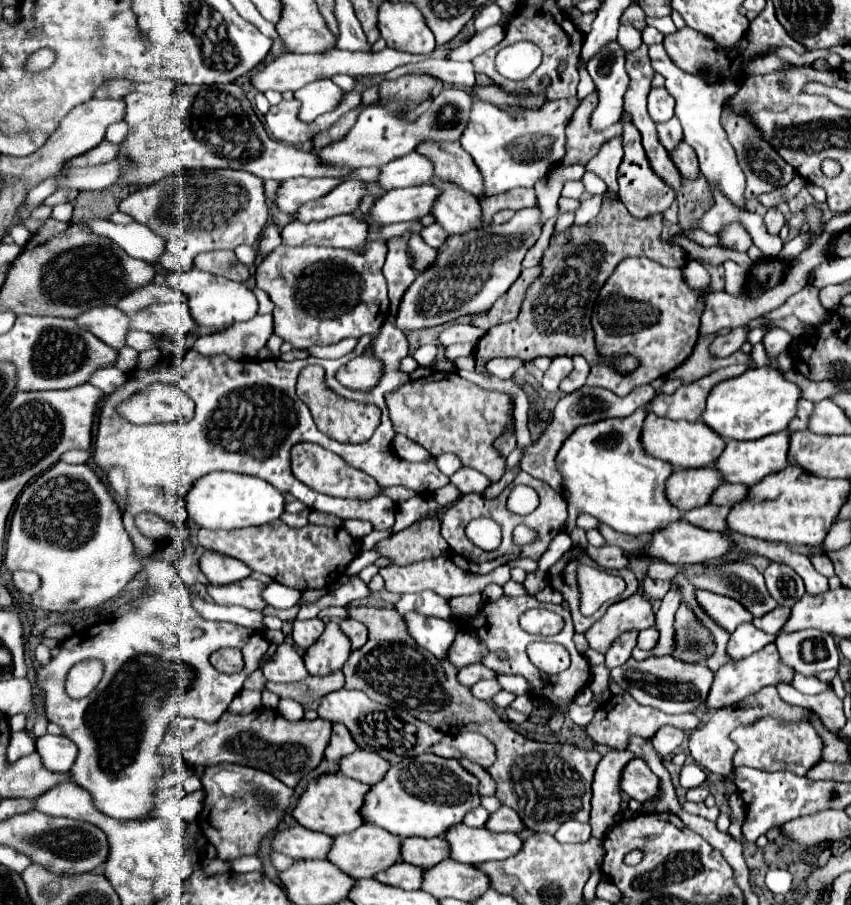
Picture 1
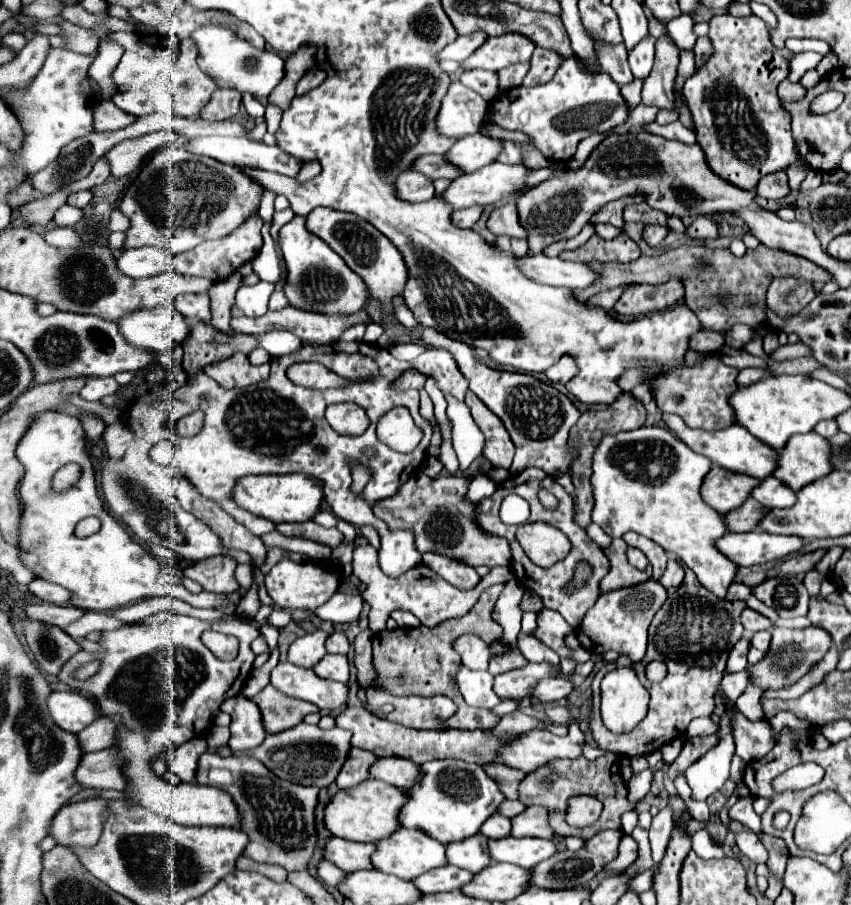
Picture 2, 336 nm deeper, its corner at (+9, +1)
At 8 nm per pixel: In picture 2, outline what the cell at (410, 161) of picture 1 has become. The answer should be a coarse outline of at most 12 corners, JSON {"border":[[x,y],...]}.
{"border":[[481,133],[459,139],[445,155],[461,173],[497,159],[499,141]]}

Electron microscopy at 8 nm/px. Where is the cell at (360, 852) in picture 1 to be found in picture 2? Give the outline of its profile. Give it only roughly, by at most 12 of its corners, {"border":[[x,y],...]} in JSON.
{"border":[[399,827],[371,863],[399,879],[447,865],[445,845]]}

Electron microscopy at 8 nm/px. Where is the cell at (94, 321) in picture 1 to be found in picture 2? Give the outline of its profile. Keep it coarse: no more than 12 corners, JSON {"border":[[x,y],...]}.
{"border":[[153,307],[117,319],[137,349],[169,351],[189,335],[175,307]]}

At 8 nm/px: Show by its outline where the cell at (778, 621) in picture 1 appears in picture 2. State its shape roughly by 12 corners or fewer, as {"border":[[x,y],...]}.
{"border":[[745,609],[741,623],[747,633],[769,631],[767,617]]}

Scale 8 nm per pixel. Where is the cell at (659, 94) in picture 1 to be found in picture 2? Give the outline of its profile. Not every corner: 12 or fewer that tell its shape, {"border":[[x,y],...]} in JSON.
{"border":[[655,37],[643,39],[629,51],[629,65],[645,81],[653,67]]}

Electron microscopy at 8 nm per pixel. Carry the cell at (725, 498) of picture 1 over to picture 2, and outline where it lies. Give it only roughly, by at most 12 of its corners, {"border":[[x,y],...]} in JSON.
{"border":[[775,477],[753,487],[751,497],[765,507],[791,507],[795,491]]}

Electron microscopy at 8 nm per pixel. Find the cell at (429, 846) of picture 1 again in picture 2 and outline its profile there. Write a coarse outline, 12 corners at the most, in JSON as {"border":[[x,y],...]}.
{"border":[[487,837],[447,845],[447,863],[471,873],[491,863]]}

